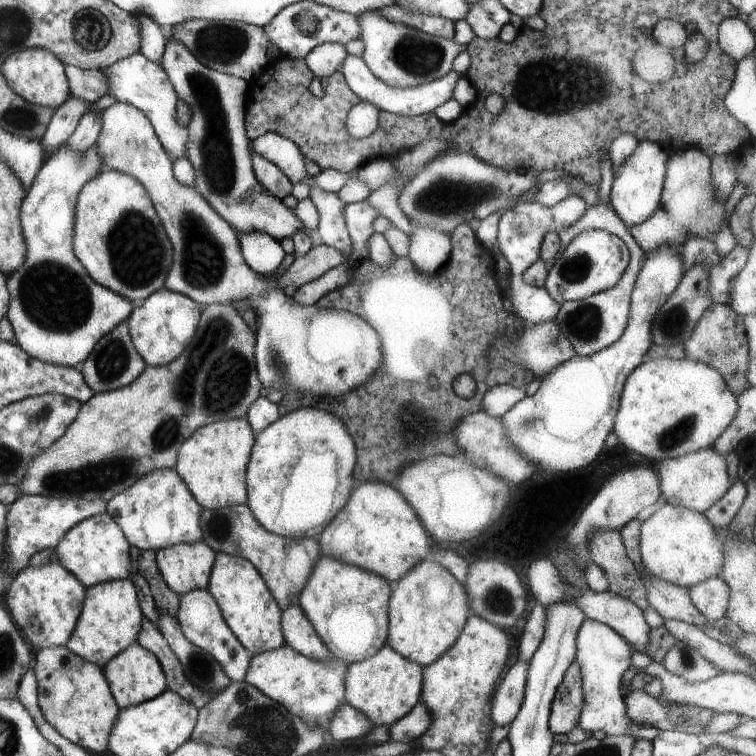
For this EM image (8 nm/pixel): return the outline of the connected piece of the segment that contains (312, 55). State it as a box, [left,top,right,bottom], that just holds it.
[305,43,348,80]

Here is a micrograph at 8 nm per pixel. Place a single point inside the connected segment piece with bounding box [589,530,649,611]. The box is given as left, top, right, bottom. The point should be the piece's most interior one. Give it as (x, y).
(607, 550)

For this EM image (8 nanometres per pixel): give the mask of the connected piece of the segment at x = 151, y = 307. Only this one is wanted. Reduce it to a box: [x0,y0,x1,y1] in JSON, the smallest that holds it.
[127,289,202,365]

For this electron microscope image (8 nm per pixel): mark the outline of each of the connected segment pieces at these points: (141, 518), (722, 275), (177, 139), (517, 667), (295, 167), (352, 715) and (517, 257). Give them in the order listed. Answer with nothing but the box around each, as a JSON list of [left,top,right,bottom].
[[107,468,202,551],[707,246,749,305],[101,52,188,160],[491,659,529,725],[251,131,310,182],[327,703,375,742],[497,193,588,278]]

